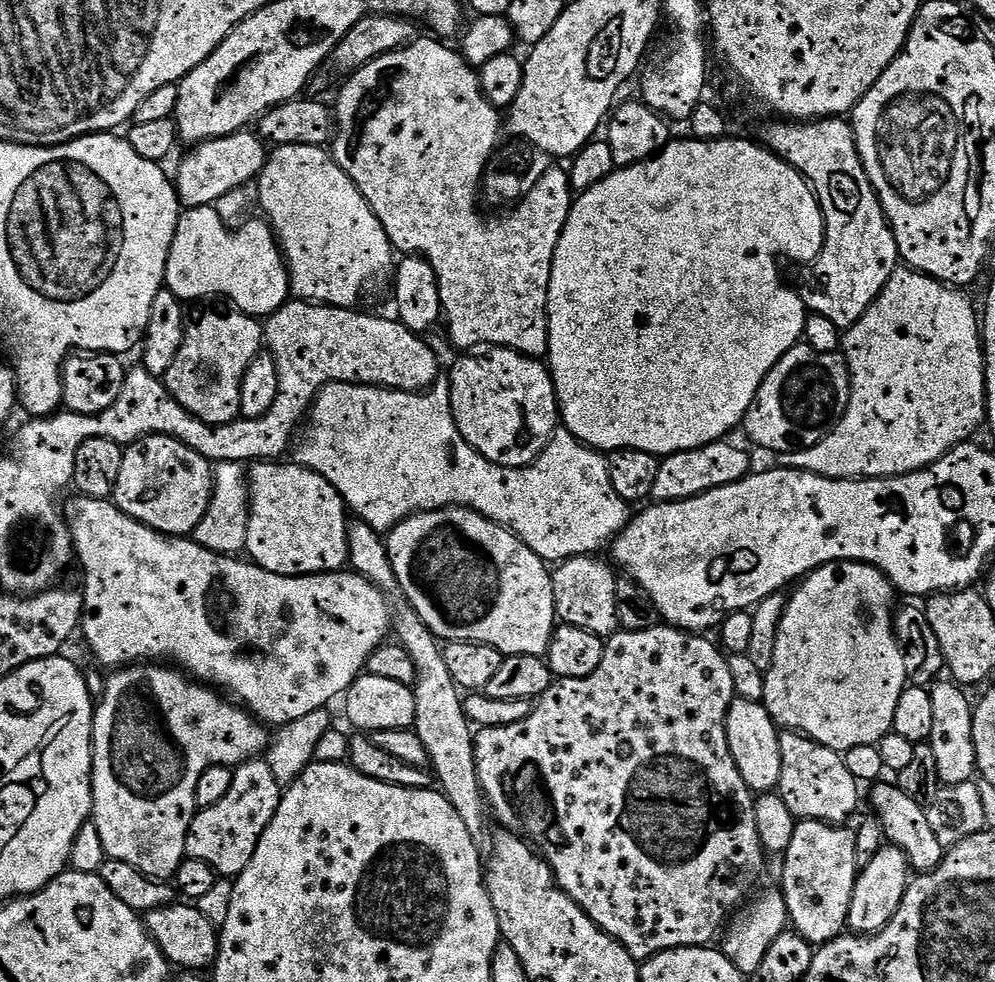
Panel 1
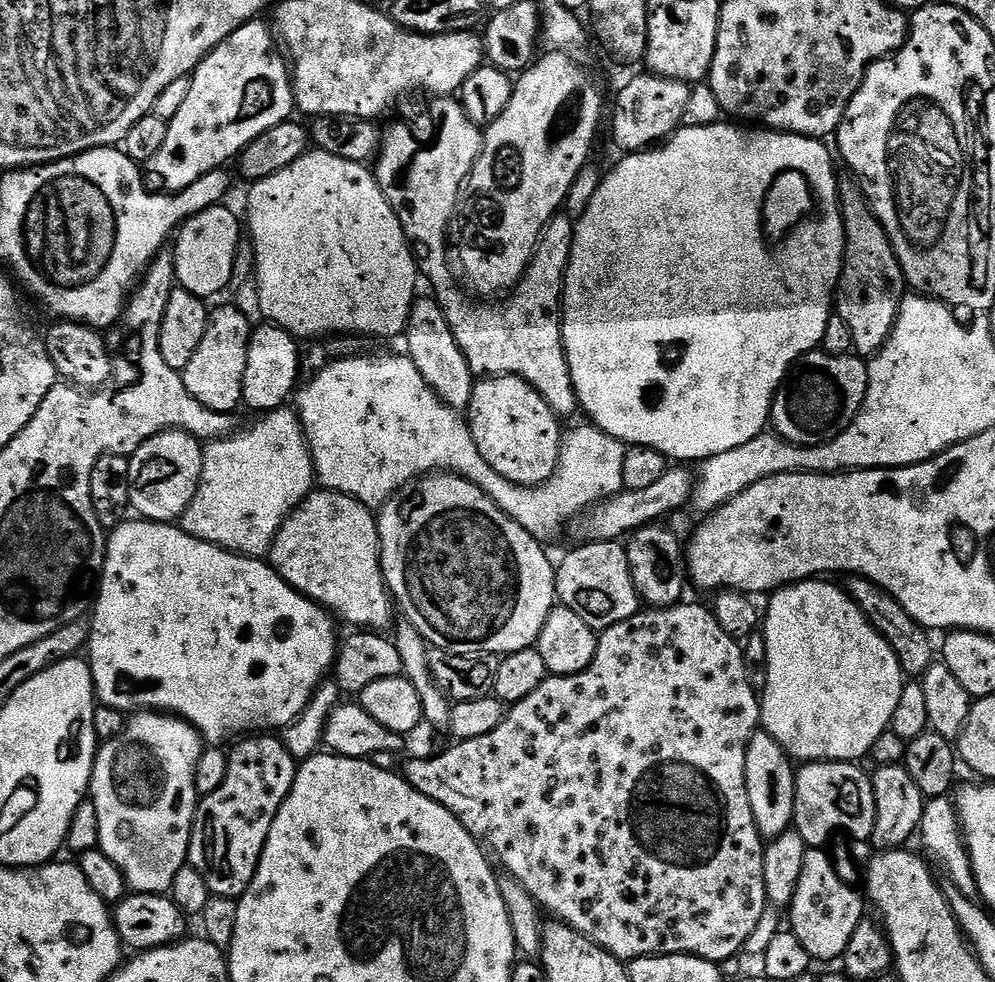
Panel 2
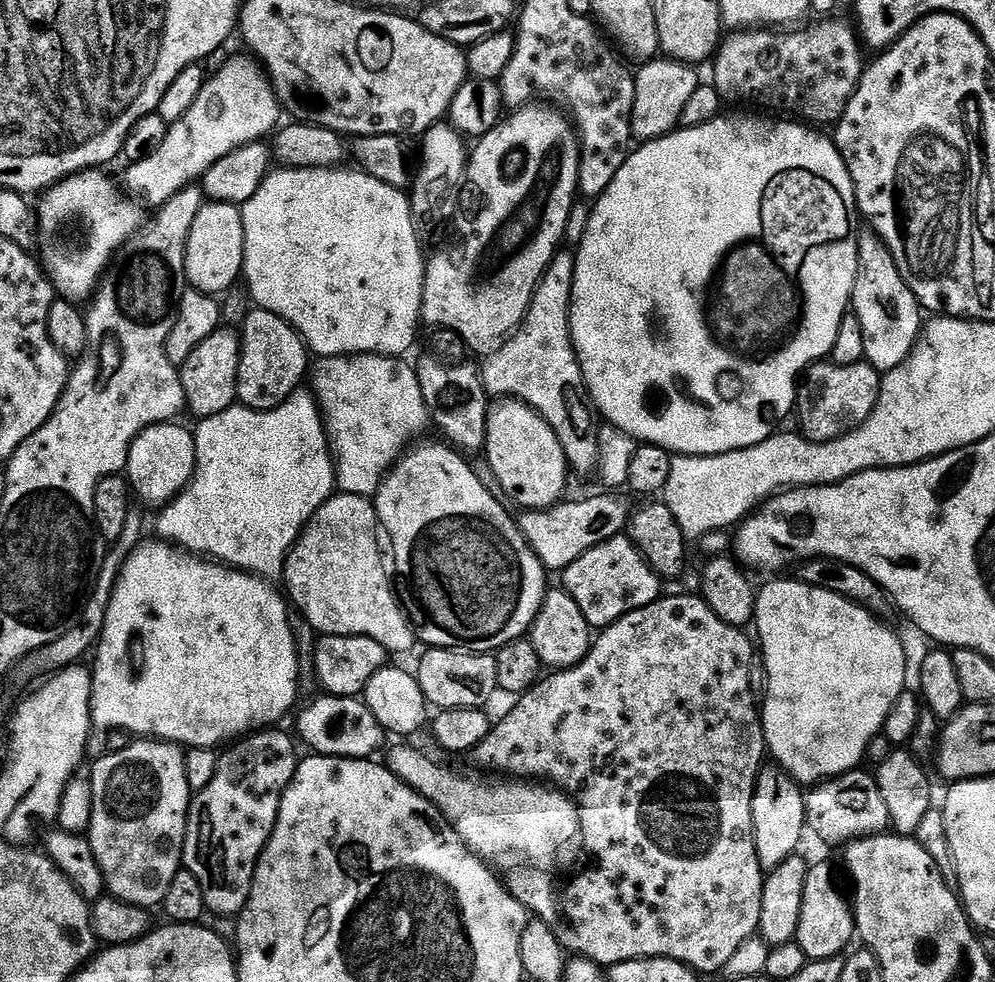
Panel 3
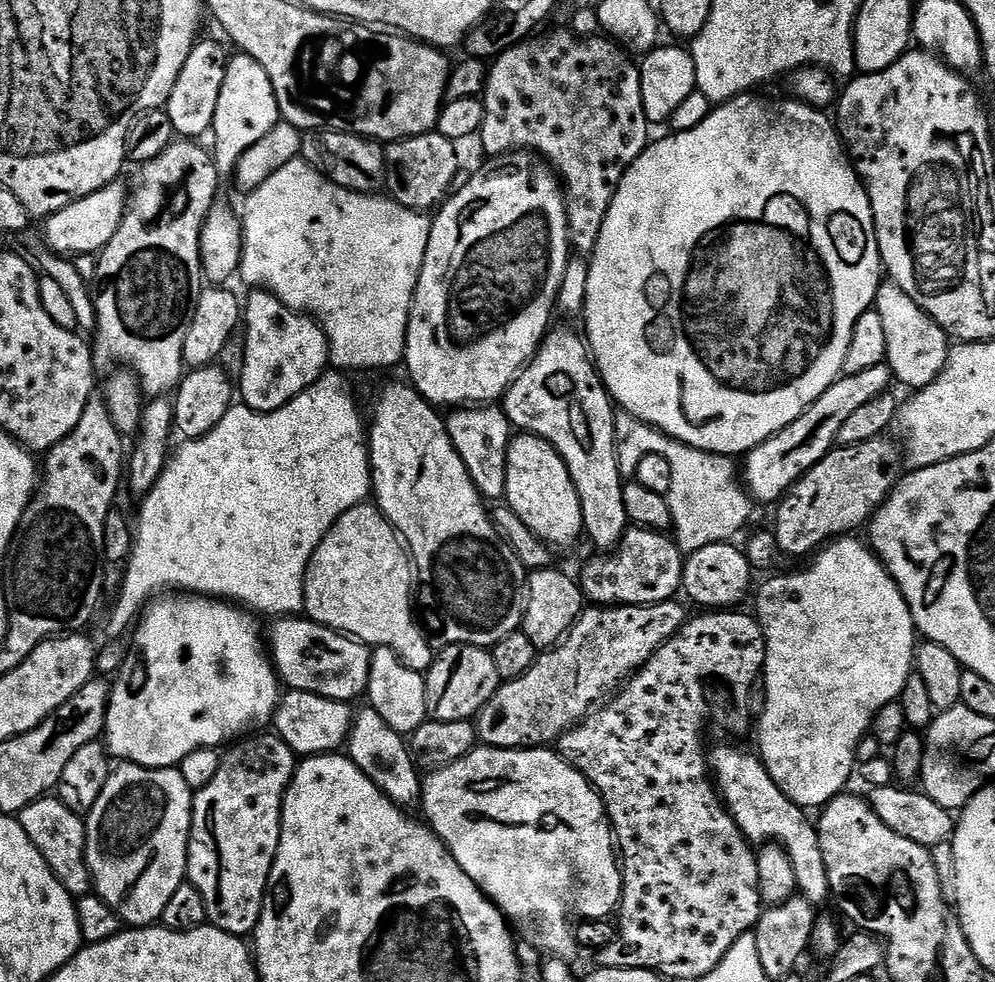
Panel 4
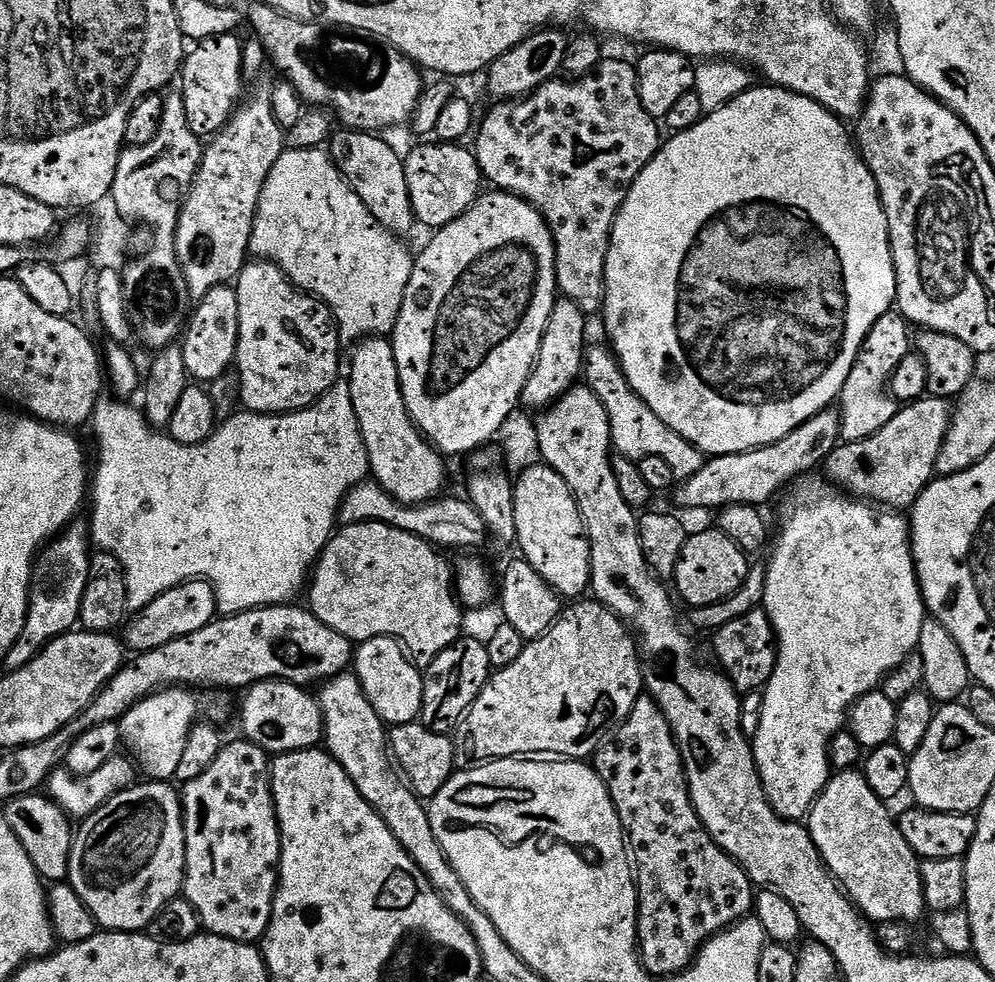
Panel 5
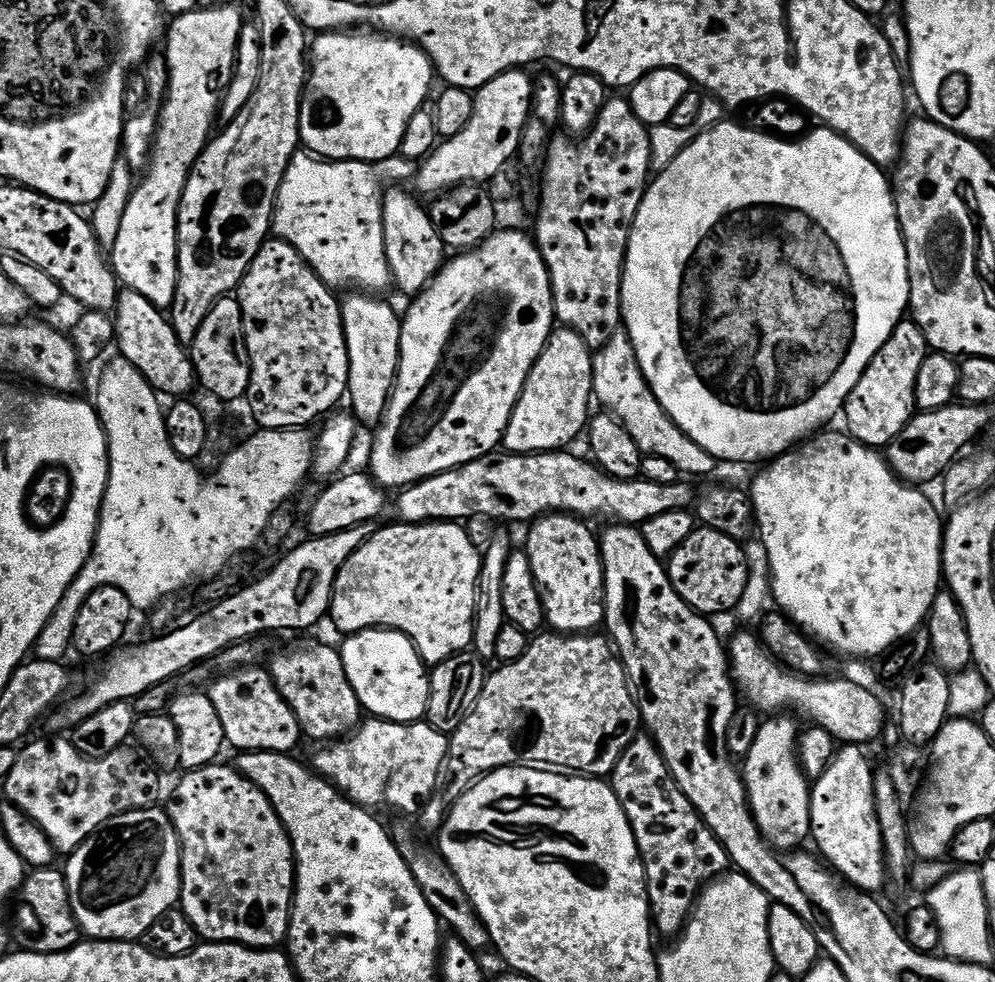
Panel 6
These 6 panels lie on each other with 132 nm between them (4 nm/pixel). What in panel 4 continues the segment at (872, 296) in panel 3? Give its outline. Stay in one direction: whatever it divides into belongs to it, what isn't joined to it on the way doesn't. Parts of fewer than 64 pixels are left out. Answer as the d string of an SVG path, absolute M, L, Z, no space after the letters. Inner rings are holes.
M891 282L881 283L876 292L874 311L878 318L882 318L886 333L886 363L892 369L893 377L912 388L908 390L934 384L948 364L950 337L943 326L934 322L934 318L930 318L930 314L926 314L926 310L922 310L918 302L906 294L906 290Z

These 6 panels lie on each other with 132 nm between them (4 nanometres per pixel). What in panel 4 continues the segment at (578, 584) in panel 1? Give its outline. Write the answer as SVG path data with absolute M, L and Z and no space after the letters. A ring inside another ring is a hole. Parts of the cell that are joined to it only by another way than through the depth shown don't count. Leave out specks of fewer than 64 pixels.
M632 526L615 549L596 557L581 570L578 583L587 599L596 606L661 604L681 591L685 557L671 535L643 526Z

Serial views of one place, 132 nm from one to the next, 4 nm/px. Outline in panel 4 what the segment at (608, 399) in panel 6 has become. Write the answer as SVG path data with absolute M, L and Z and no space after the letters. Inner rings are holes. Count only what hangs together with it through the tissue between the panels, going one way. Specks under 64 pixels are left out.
M627 414L619 417L616 438L616 459L621 462L635 461L638 454L643 453L661 455L669 462L670 488L667 497L672 515L671 531L681 553L691 554L702 550L702 546L731 541L732 535L751 518L753 501L738 479L737 465L735 468L729 457L682 444L659 432L653 425L644 424Z

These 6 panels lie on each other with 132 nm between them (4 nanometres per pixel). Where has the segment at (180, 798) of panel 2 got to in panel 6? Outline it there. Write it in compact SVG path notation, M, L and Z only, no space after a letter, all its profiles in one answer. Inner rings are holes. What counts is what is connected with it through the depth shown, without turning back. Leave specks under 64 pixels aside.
M163 807L143 808L142 810L130 810L121 816L115 816L109 824L104 825L99 832L95 832L78 850L74 850L67 857L68 865L63 865L62 871L68 879L68 893L74 910L74 918L80 923L80 931L89 940L130 940L139 941L162 918L162 914L173 911L180 904L180 839L176 833L176 827L172 825L172 817Z

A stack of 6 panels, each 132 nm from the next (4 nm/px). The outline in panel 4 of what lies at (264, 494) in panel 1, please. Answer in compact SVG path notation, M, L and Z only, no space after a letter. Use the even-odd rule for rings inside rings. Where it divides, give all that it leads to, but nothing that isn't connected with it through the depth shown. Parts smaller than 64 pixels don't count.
M371 503L359 504L342 513L314 550L304 575L304 612L314 623L343 632L361 644L389 648L410 670L424 674L432 665L433 645L414 615L414 573L410 557L402 547L396 529Z

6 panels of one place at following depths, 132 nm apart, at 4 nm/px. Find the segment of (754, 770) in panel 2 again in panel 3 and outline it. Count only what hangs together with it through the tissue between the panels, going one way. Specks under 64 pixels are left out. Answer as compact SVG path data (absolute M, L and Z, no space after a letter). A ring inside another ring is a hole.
M779 766L761 767L756 780L756 792L752 795L752 821L756 831L756 849L761 868L773 870L786 858L797 851L796 848L806 836L806 813L804 811L805 793L783 768Z

